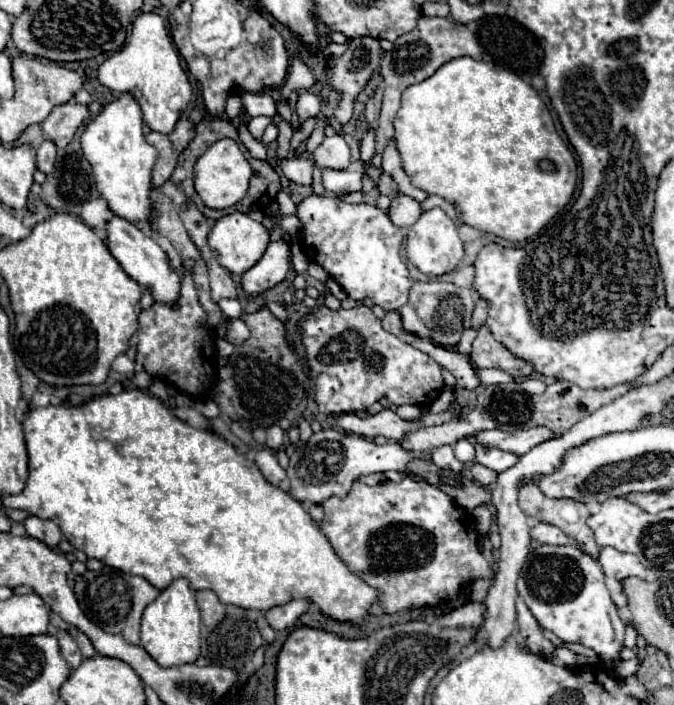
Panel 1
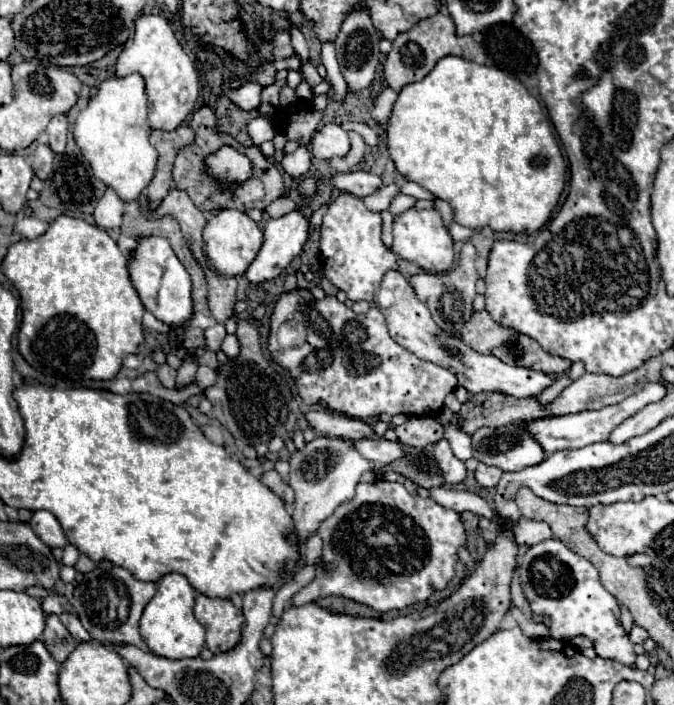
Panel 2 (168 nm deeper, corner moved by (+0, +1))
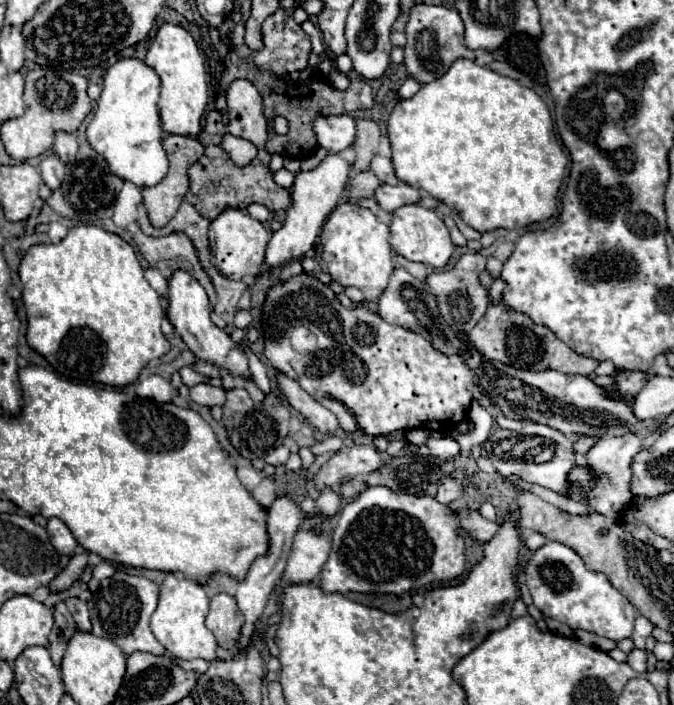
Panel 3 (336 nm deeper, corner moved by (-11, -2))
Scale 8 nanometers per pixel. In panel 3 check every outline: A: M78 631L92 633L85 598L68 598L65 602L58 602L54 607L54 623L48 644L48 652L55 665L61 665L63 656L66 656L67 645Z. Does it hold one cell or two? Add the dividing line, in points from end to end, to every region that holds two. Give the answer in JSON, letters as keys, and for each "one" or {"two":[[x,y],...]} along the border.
{"A":{"two":[[64,602],[70,616],[78,630]]}}

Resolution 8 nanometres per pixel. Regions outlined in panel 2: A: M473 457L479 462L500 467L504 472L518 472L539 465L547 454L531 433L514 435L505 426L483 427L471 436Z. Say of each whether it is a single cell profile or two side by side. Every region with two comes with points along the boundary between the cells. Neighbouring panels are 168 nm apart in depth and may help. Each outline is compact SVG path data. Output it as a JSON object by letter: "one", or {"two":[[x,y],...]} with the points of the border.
{"A":"one"}

